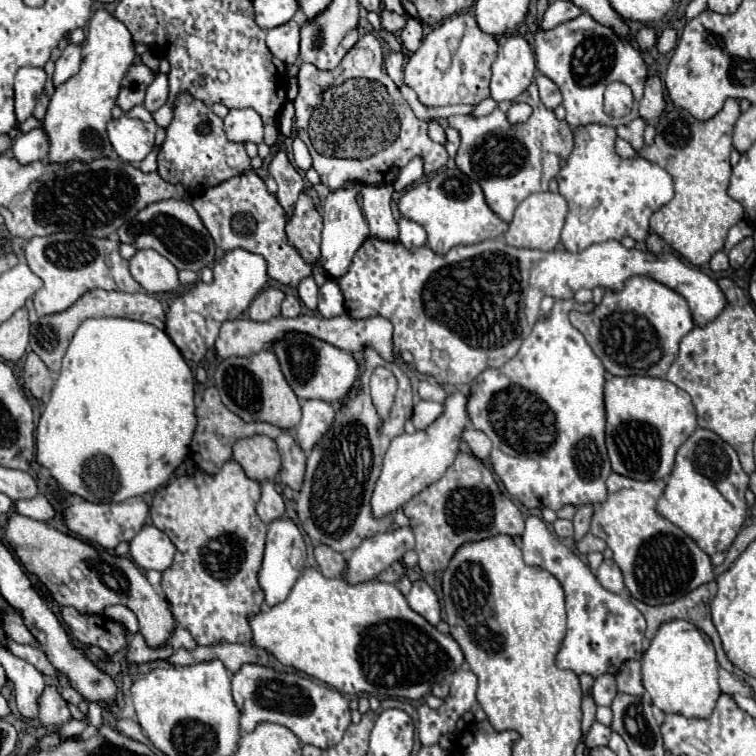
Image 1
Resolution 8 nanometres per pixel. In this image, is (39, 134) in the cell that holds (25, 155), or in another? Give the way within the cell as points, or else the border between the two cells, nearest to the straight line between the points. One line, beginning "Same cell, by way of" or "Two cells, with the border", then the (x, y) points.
Same cell, by way of (28, 143)

